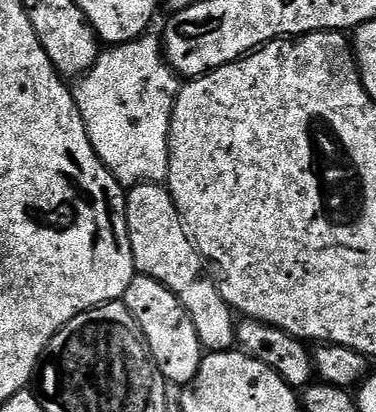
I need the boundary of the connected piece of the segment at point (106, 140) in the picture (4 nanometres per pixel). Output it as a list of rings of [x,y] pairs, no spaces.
[[[151,35],[100,51],[95,65],[73,84],[93,150],[124,186],[163,184],[169,170],[169,130],[181,80],[167,63],[160,37]]]

